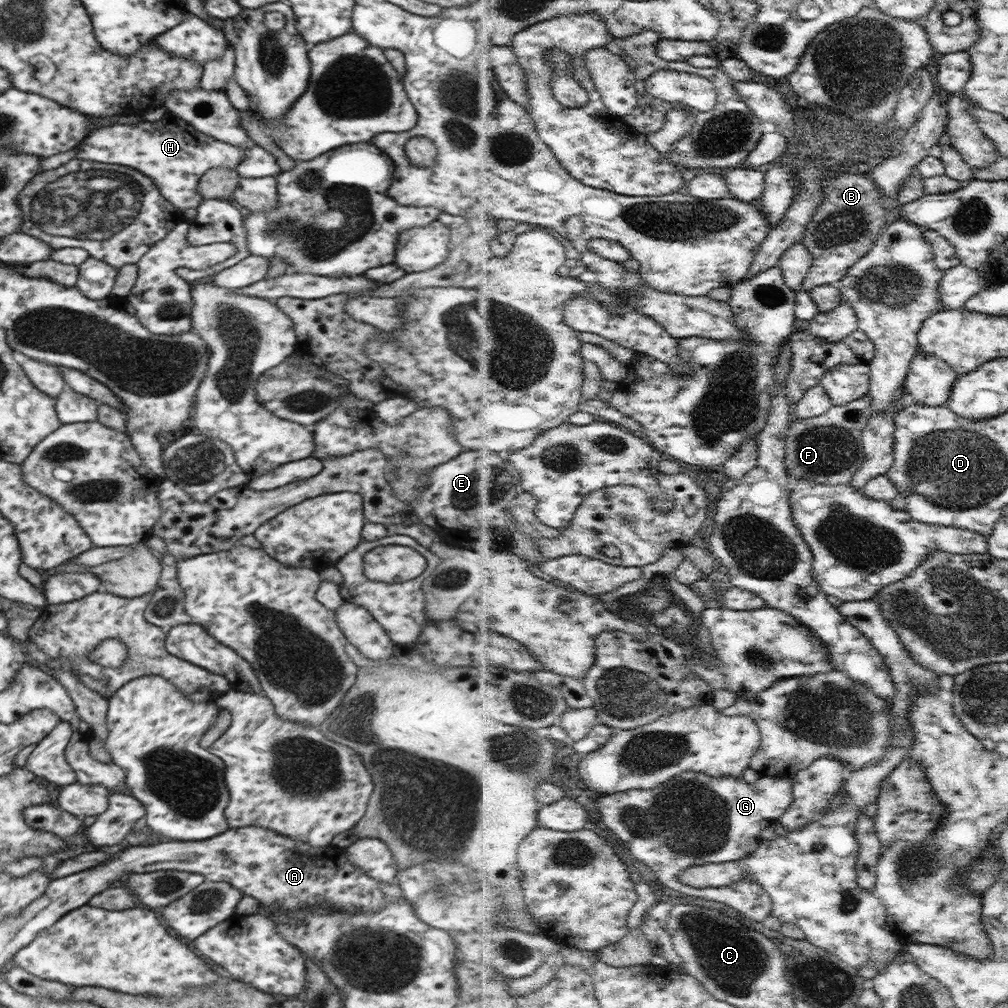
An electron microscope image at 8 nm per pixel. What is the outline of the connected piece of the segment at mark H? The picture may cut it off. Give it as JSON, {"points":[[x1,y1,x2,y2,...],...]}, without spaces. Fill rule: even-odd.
{"points":[[168,113,158,122,140,122,138,126,114,124,110,128,92,130,92,134,88,134,79,147,75,157,80,160,122,164,148,176,161,195,181,214,186,208,196,208,203,201,197,188,200,178,208,170,235,170,245,157,244,150,187,127,180,118]]}

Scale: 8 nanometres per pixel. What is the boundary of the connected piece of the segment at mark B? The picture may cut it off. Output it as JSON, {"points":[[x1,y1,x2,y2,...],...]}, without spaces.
{"points":[[835,172,834,180,826,182,824,204,816,211,814,218,809,222,807,232,803,238,808,250,814,254,816,261,806,277,804,289,812,292,813,288,823,284,838,284,846,278,849,270,862,261,877,244,877,240,882,236,889,222,889,210,883,201,882,188,873,179,862,174,852,174,852,172]]}

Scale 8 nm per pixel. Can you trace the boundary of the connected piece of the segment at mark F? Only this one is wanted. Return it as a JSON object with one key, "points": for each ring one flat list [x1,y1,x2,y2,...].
{"points":[[870,394,868,397,864,397,846,406,838,406,836,404,828,413,819,417,797,418,787,436,786,464,788,465,789,473,795,476,798,481,803,478,811,478,816,482,825,482,826,484,834,484,836,486,851,484,858,472,866,464,867,454,863,437,876,412,877,408,874,404,874,398]]}

